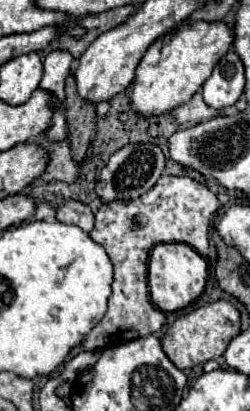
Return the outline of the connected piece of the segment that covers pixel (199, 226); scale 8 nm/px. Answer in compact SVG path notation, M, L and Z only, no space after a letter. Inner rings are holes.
M163 175L157 185L149 189L149 193L137 197L137 201L111 201L99 207L91 239L105 247L115 267L115 279L109 309L81 343L83 351L101 351L125 341L153 335L163 327L165 313L155 309L149 301L147 251L159 243L187 243L197 253L207 257L207 231L217 209L219 199L207 185L191 177L177 175Z

